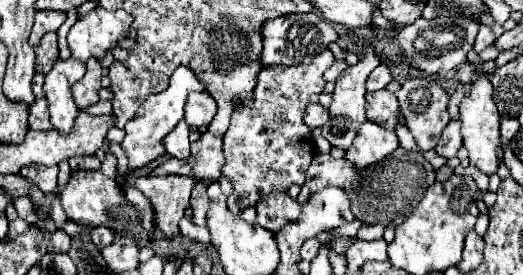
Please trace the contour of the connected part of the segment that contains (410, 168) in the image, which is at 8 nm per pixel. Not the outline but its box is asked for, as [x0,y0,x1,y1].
[306,147,434,227]

